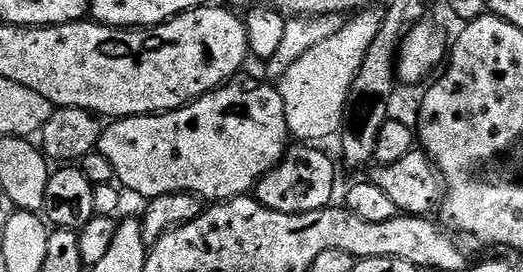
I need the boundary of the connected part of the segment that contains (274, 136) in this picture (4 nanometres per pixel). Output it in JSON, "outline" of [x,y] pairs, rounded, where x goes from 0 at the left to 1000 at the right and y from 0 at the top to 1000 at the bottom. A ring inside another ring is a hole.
{"outline":[[[488,290],[457,301],[421,313],[338,408],[315,408],[310,423],[256,423],[207,449],[189,507],[185,551],[205,581],[208,607],[216,607],[222,662],[237,691],[243,684],[247,699],[275,717],[281,739],[310,717],[369,717],[390,739],[470,721],[486,706],[495,665],[549,566],[553,485],[532,316],[511,298],[493,305]]]}

